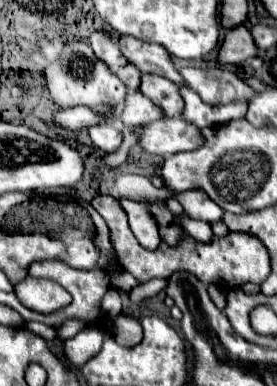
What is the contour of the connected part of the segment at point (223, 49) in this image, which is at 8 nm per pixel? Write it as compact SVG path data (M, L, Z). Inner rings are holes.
M240 24L238 28L232 28L226 34L226 38L218 50L218 62L220 64L242 64L246 58L252 58L256 54L258 54L258 50L254 48L250 30Z

